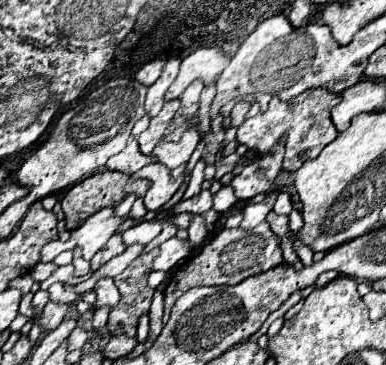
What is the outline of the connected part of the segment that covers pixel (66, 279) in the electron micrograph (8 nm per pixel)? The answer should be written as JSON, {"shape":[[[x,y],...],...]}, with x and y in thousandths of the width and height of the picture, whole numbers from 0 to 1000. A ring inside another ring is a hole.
{"shape":[[[184,723],[150,732],[150,737],[119,767],[104,775],[104,789],[122,795],[135,778],[155,773],[166,781],[197,781],[220,770],[233,759],[233,751],[215,759],[192,756],[192,737]]]}

